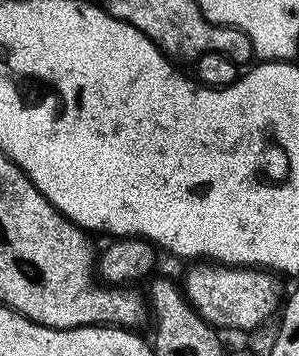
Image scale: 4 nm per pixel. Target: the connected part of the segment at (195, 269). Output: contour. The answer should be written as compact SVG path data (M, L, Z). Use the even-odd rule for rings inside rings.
M199 261L188 267L191 268L188 269L187 276L181 279L183 293L191 308L216 329L228 327L231 331L251 331L254 327L261 326L274 311L276 314L280 306L280 280L270 270L228 267L210 261Z

